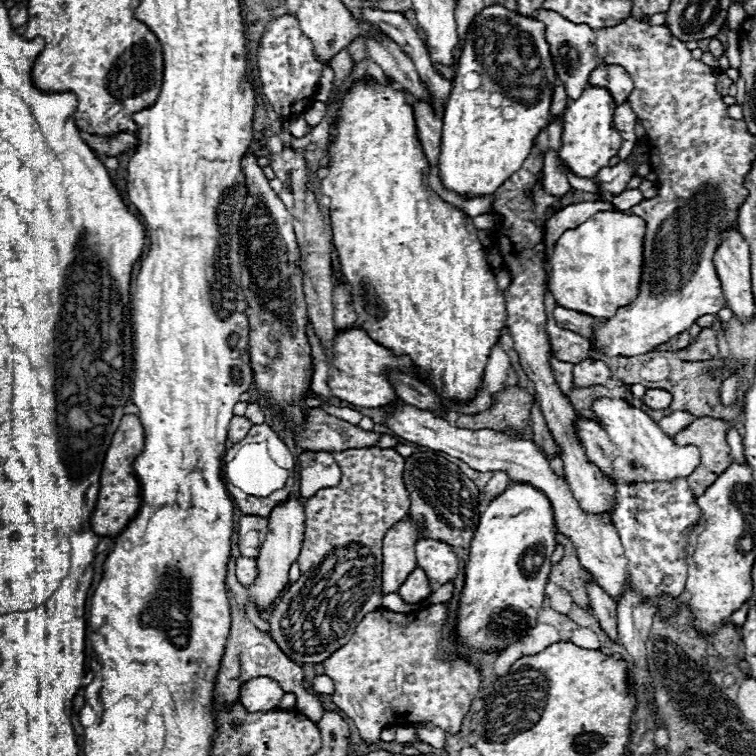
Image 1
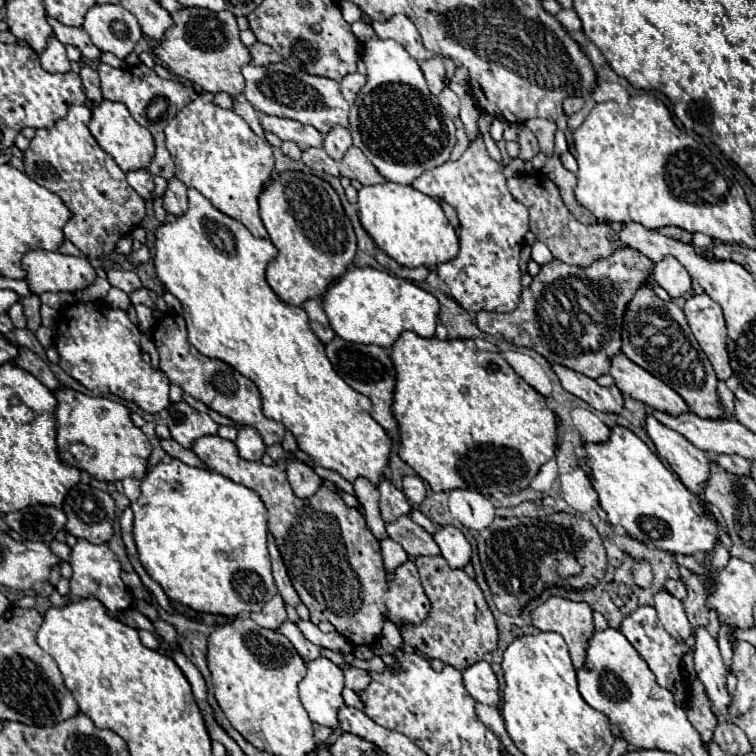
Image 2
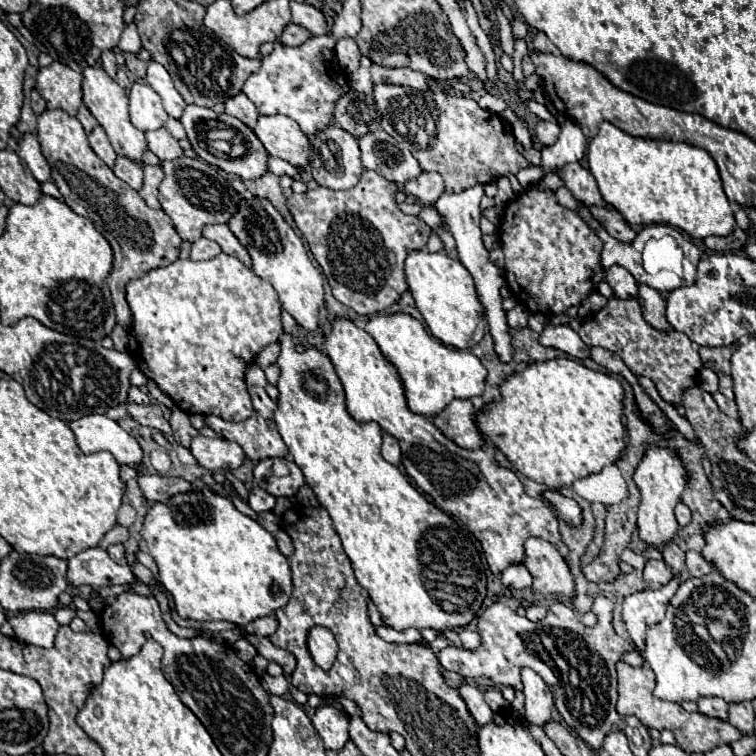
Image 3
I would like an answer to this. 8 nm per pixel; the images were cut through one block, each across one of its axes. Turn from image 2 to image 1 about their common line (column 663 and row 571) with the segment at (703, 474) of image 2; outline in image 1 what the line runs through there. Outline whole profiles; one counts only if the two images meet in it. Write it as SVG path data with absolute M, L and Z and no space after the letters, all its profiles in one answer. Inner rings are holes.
M420 538L414 546L414 552L416 552L416 564L428 574L432 590L450 582L460 570L460 562L454 554L454 548L446 542Z

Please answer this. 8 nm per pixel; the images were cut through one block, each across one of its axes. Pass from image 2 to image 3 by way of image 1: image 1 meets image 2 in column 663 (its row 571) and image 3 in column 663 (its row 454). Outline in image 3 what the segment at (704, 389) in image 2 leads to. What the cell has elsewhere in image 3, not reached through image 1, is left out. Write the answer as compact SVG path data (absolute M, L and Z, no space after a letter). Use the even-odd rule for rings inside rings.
M610 298L608 304L594 314L594 318L586 320L580 326L578 336L588 346L602 346L616 352L636 376L650 378L656 384L662 400L672 404L674 408L682 404L682 394L698 384L698 374L704 368L698 352L692 348L692 342L686 334L674 330L660 334L644 322L638 300Z

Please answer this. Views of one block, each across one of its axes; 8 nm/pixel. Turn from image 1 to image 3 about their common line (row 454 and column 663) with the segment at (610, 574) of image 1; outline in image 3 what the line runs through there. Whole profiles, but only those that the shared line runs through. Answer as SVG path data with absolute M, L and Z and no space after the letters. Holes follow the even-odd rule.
M650 448L634 472L634 484L640 490L640 506L638 506L638 536L644 544L662 548L668 544L676 532L678 522L674 516L674 506L680 502L680 494L686 484L686 472L676 452Z

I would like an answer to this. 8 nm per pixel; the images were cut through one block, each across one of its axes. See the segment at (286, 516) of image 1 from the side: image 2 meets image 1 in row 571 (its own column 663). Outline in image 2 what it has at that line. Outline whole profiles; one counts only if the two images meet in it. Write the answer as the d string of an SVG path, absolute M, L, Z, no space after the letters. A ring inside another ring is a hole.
M666 256L654 264L654 280L670 298L680 298L690 290L690 274L674 256Z

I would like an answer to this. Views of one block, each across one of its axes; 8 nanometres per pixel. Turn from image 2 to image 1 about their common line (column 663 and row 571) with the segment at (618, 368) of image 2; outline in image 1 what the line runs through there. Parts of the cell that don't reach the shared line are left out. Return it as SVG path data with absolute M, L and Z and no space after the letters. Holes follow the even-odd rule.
M404 518L386 532L382 542L382 596L396 592L416 568L414 544L420 538L416 528L416 522Z

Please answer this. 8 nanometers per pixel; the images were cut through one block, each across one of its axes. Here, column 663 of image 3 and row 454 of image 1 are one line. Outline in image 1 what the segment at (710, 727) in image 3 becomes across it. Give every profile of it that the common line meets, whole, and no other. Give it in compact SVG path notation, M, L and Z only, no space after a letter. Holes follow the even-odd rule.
M704 416L696 418L674 438L676 444L694 444L700 450L700 466L688 476L694 496L700 496L730 466L730 446L726 442L728 426L730 422Z

